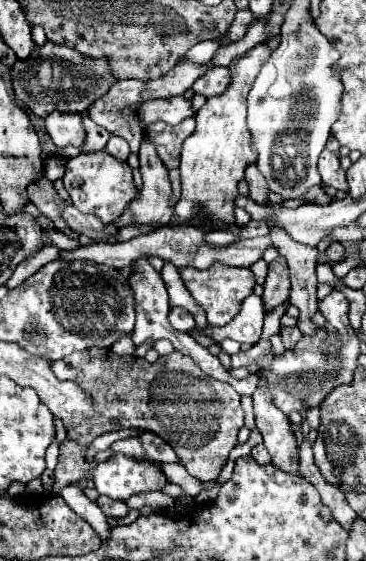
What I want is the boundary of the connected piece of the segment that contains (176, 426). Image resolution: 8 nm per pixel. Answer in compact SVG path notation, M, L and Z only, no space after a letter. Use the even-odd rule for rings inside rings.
M86 349L84 353L72 353L60 361L54 361L52 371L58 379L78 381L84 387L84 391L90 393L92 399L96 401L94 403L96 419L92 417L88 423L70 427L68 435L72 439L80 441L82 445L90 445L94 437L108 431L130 429L130 427L152 431L174 447L186 471L192 477L200 479L202 483L214 481L220 475L224 463L228 461L228 453L238 443L236 435L244 427L244 411L240 407L240 395L232 389L232 385L208 377L188 355L182 355L178 351L160 357L156 363L148 363L146 359L140 357L120 357L110 349Z

